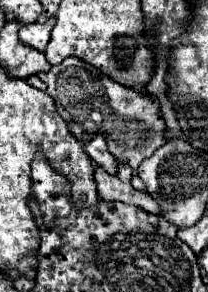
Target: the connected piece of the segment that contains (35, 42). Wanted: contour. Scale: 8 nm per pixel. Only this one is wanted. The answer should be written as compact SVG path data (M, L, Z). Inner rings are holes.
M49 18L45 24L31 24L31 26L21 26L19 30L19 40L35 50L45 50L49 36L51 36L51 28L55 24L55 18Z

